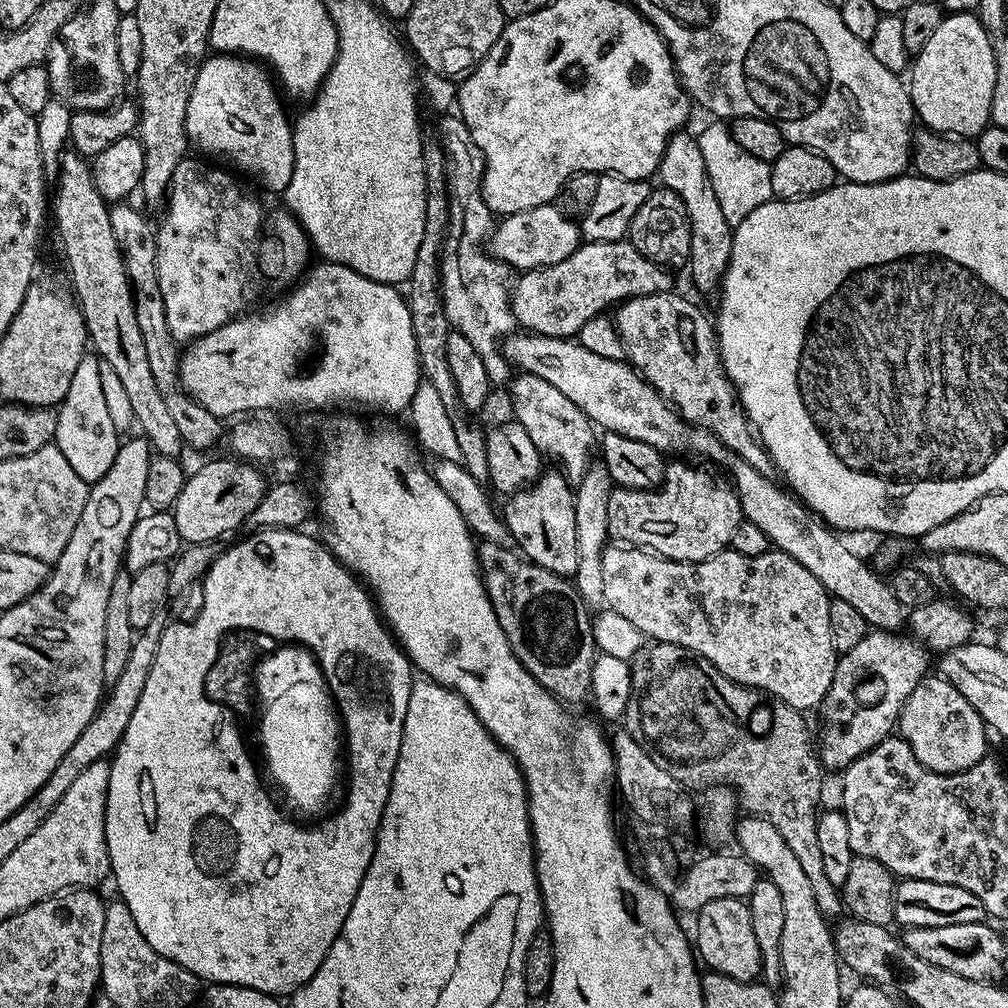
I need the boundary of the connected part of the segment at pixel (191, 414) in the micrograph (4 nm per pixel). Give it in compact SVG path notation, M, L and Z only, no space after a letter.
M116 202L109 207L108 212L111 229L114 230L114 238L117 239L117 244L120 247L125 272L128 275L128 284L132 290L134 313L138 320L138 330L142 330L142 342L146 342L146 362L150 362L150 371L154 373L154 386L158 386L158 390L162 394L166 406L170 406L170 414L178 426L178 434L181 441L185 445L193 444L198 451L204 452L207 448L214 447L219 440L221 443L221 440L225 437L226 430L220 426L222 424L221 417L210 414L210 410L206 410L192 396L185 394L178 387L178 344L177 341L172 339L172 335L170 334L170 326L166 322L166 310L162 302L162 292L158 286L156 233L153 225L148 225L144 221L143 216L136 209L131 208L130 205L131 203L128 202Z

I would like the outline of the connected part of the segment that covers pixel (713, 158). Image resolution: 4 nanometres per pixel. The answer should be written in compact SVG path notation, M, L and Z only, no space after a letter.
M712 122L701 132L696 141L702 150L702 159L706 161L706 174L710 174L710 186L714 186L714 194L722 205L722 214L726 222L733 226L740 224L746 214L754 214L758 206L773 199L772 194L772 166L769 161L754 158L738 142L734 142L729 125L724 122Z

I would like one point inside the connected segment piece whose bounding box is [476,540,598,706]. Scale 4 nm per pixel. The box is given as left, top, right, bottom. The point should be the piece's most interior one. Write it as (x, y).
(546, 621)

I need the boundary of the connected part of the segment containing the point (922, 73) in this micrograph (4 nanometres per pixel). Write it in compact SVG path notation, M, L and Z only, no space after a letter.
M971 11L945 15L930 42L915 53L906 87L912 95L912 111L923 127L946 136L975 138L989 127L996 85L996 59L988 31Z

